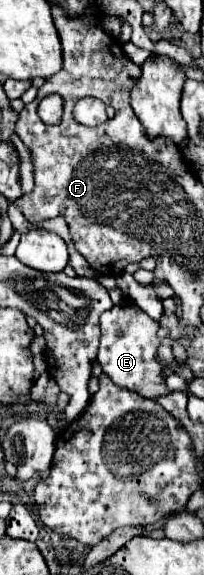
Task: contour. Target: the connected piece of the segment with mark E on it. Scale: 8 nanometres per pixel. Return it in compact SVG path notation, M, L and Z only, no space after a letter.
M121 301L111 311L105 311L101 315L101 343L97 361L115 385L135 391L149 399L169 393L165 381L159 379L164 368L157 363L155 357L157 347L161 343L157 337L157 329L159 323L153 321L147 313L139 311L139 307L133 301Z

